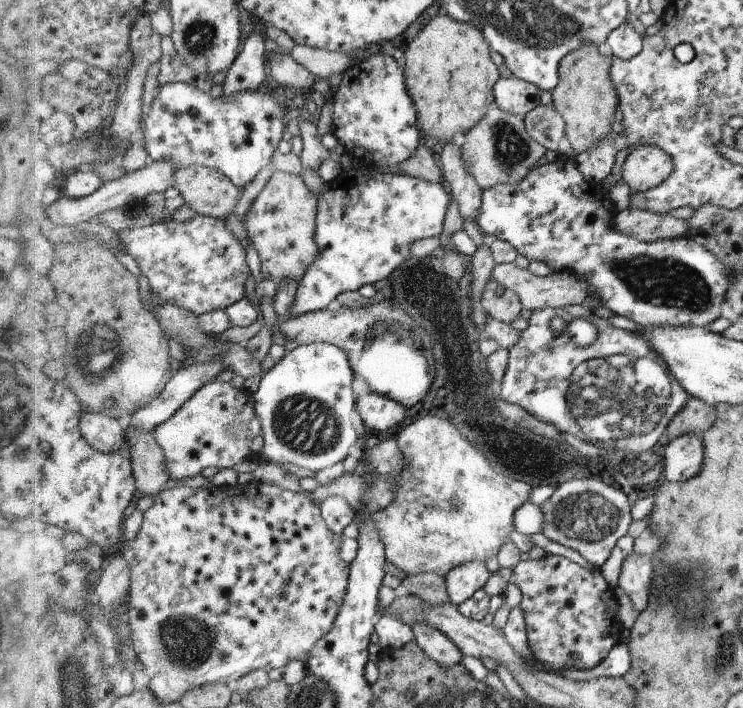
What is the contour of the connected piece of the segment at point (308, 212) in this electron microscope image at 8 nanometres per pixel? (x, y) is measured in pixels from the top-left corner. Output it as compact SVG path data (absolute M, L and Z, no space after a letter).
M277 171L256 200L254 210L246 222L250 238L255 241L261 253L264 275L268 279L279 285L288 279L294 279L298 284L304 278L306 270L320 255L320 246L314 242L316 215L316 195L304 186L300 174L284 174Z

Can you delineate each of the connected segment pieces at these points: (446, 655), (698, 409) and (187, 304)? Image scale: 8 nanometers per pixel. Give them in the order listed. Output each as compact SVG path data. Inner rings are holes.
M424 621L411 626L414 641L428 654L431 660L444 667L454 667L464 656L448 636Z
M690 397L684 410L667 425L666 438L672 441L691 433L702 435L716 423L714 406L705 401Z
M198 213L194 219L187 222L175 222L173 220L170 222L166 221L164 223L156 223L143 228L126 229L119 232L119 235L120 234L126 252L132 255L132 257L138 262L143 275L150 280L152 290L154 290L155 294L158 297L161 297L165 302L172 305L180 305L181 308L189 309L191 312L200 316L205 313L212 313L218 310L227 310L229 307L232 307L234 304L237 304L239 301L246 298L246 286L248 286L248 280L250 280L250 277L253 276L253 271L251 270L248 262L249 250L246 250L246 246L242 244L242 240L240 240L240 238L238 238L232 230L230 230L230 226L228 226L224 220Z

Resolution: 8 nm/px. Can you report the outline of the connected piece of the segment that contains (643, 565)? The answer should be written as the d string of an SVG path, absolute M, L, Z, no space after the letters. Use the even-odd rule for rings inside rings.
M633 552L624 560L618 587L628 595L636 612L642 613L647 608L652 580L650 554L638 555Z

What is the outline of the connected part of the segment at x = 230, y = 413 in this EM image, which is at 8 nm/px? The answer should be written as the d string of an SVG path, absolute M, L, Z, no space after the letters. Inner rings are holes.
M217 380L204 386L178 413L162 424L156 431L157 440L164 448L168 467L173 479L192 478L206 468L233 469L246 460L258 459L261 455L261 428L255 408L255 398L251 389L236 388L232 382Z

